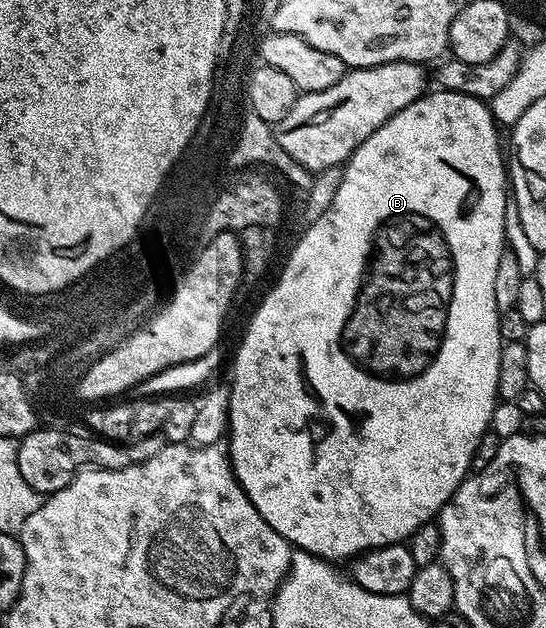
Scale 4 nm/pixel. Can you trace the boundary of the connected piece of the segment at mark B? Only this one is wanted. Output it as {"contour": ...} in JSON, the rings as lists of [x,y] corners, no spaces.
{"contour":[[[440,88],[426,93],[419,100],[415,100],[403,112],[391,116],[387,124],[383,124],[359,148],[349,157],[348,162],[344,163],[339,192],[335,192],[335,200],[327,212],[318,222],[310,222],[304,228],[305,235],[297,242],[297,247],[289,254],[289,259],[285,262],[285,267],[281,270],[281,275],[277,278],[277,283],[269,290],[269,295],[257,306],[257,311],[253,314],[253,319],[249,322],[249,327],[245,330],[245,335],[241,338],[241,347],[237,350],[237,359],[233,362],[233,382],[231,381],[229,420],[227,431],[227,453],[229,462],[233,466],[233,475],[237,477],[237,482],[243,488],[243,492],[251,500],[251,504],[267,520],[279,536],[283,536],[289,542],[290,547],[298,550],[306,550],[309,554],[314,554],[317,558],[323,558],[330,564],[340,564],[339,562],[352,560],[358,554],[365,553],[366,550],[374,550],[380,546],[390,546],[392,542],[404,543],[424,522],[432,522],[440,515],[441,509],[447,504],[449,497],[460,488],[470,473],[475,448],[479,444],[481,435],[490,429],[492,420],[492,410],[498,404],[499,397],[496,390],[496,380],[499,378],[500,352],[503,345],[501,338],[501,322],[499,311],[495,304],[494,281],[495,272],[498,269],[500,256],[507,250],[504,234],[504,206],[507,199],[507,158],[501,154],[501,138],[497,122],[493,118],[493,113],[482,99],[475,96],[467,96],[459,92],[447,92]]]}

